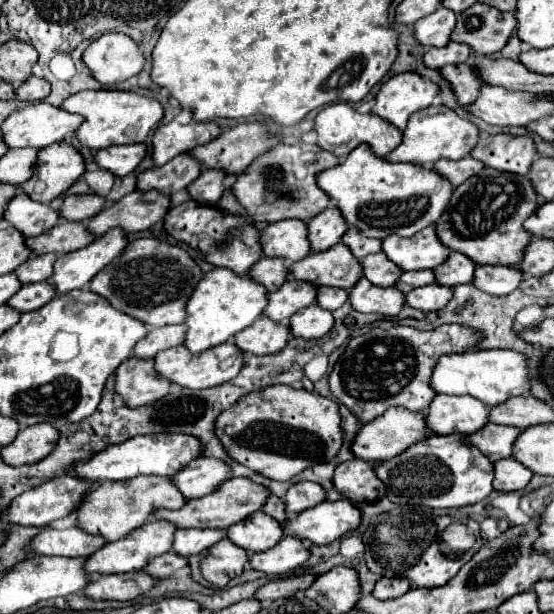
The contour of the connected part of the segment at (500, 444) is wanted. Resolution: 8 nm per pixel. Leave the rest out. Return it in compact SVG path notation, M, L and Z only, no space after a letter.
M485 424L481 432L473 432L473 436L467 436L467 442L481 448L489 460L497 462L501 458L511 456L511 446L515 438L519 436L519 428L513 426L499 426L499 424Z

